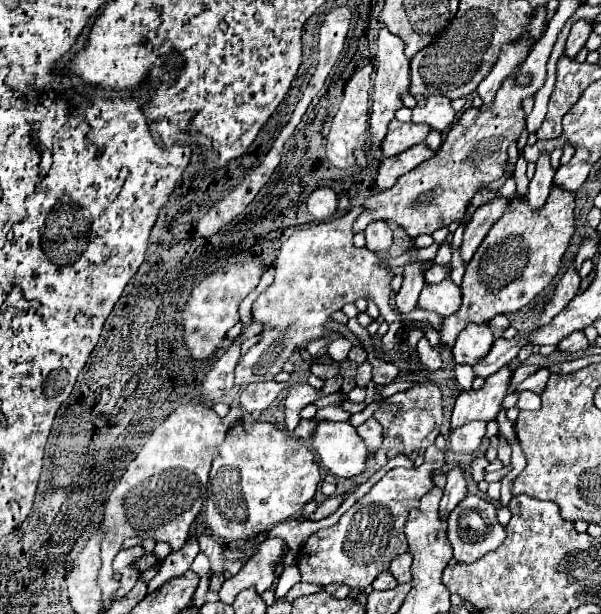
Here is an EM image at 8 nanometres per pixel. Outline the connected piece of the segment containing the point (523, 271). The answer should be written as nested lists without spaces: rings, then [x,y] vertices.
[[[559,185],[551,187],[551,193],[541,209],[531,209],[525,197],[509,199],[507,209],[499,221],[485,235],[479,251],[467,265],[461,291],[463,305],[451,317],[445,317],[439,331],[441,343],[453,347],[457,335],[467,323],[487,323],[501,313],[513,313],[533,301],[557,275],[563,255],[575,235],[575,193],[565,191]]]

